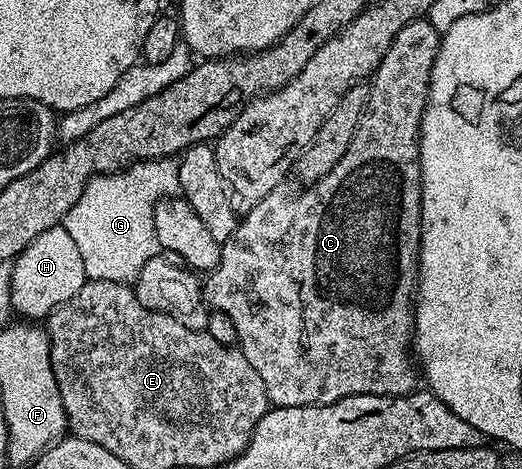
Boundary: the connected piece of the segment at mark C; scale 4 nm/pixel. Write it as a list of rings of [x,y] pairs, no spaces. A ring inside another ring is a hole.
[[[421,18],[414,20],[400,30],[396,34],[396,38],[392,38],[392,46],[388,46],[388,50],[384,54],[384,58],[380,62],[380,66],[370,77],[368,87],[368,102],[364,106],[364,110],[360,114],[360,122],[356,126],[356,134],[352,134],[352,142],[348,142],[348,150],[344,150],[344,158],[340,158],[340,162],[336,162],[336,166],[332,166],[332,170],[328,174],[324,174],[316,181],[315,184],[303,187],[303,192],[282,192],[281,187],[276,187],[269,192],[262,200],[253,201],[249,205],[250,213],[243,215],[239,219],[236,230],[232,230],[232,234],[228,239],[221,241],[222,253],[220,254],[220,262],[213,270],[208,273],[204,280],[204,300],[207,305],[215,312],[223,312],[232,318],[232,326],[236,326],[236,334],[238,335],[237,347],[244,354],[244,358],[248,358],[248,362],[252,362],[252,370],[256,370],[256,374],[260,374],[260,382],[264,382],[264,390],[266,391],[266,399],[275,408],[291,408],[292,406],[312,406],[313,404],[334,404],[337,400],[343,400],[349,396],[359,396],[360,394],[372,394],[373,396],[407,396],[409,392],[415,391],[420,384],[420,372],[416,367],[415,357],[412,355],[412,337],[414,335],[414,297],[418,286],[418,247],[420,246],[420,230],[422,229],[422,167],[420,166],[420,146],[418,145],[418,135],[420,134],[420,126],[422,125],[422,115],[424,114],[424,106],[428,100],[428,90],[430,89],[430,79],[432,78],[432,66],[436,62],[436,54],[438,53],[438,42],[440,34],[430,24],[429,19]]]

